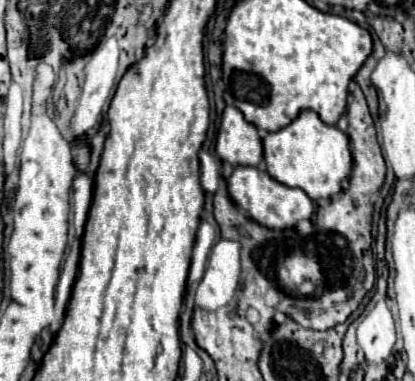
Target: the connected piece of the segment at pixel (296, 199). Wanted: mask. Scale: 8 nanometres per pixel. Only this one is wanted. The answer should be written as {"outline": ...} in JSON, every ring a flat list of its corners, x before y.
{"outline":[[236,166,232,176,228,178,228,192,234,202,244,208,258,224,272,228,272,230,286,230,294,228,300,220,310,220,316,204,302,188,290,188,274,180,268,172,262,172,254,166]]}

